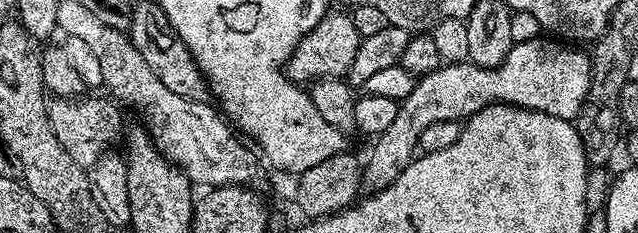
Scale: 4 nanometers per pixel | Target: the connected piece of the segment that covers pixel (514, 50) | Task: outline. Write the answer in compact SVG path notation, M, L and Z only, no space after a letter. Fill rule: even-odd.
M540 35L525 43L512 44L507 57L492 69L470 63L444 63L437 71L418 78L413 91L399 102L397 119L393 119L381 136L374 138L372 145L375 146L367 161L365 157L361 169L362 192L367 195L379 193L393 184L397 175L411 165L429 123L462 122L496 103L541 111L574 122L585 103L585 95L589 95L591 82L591 58L579 49L582 48Z

